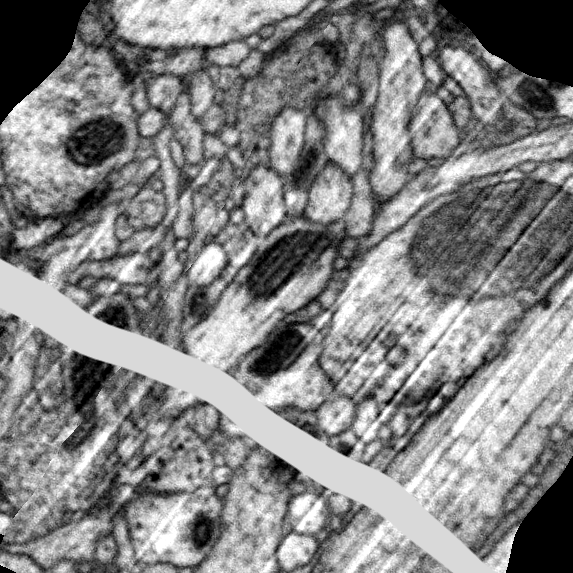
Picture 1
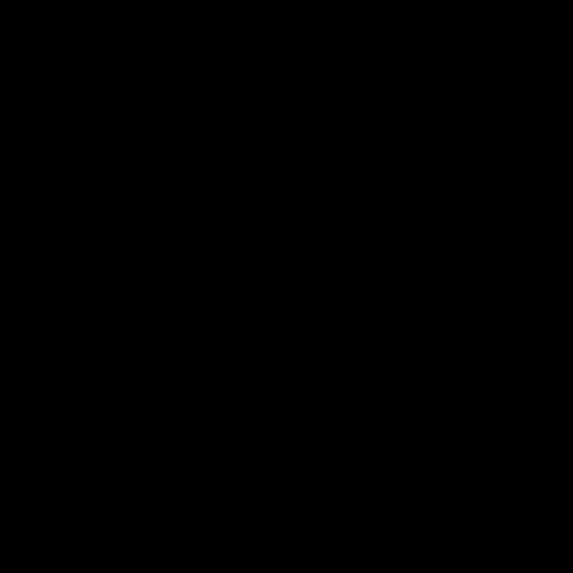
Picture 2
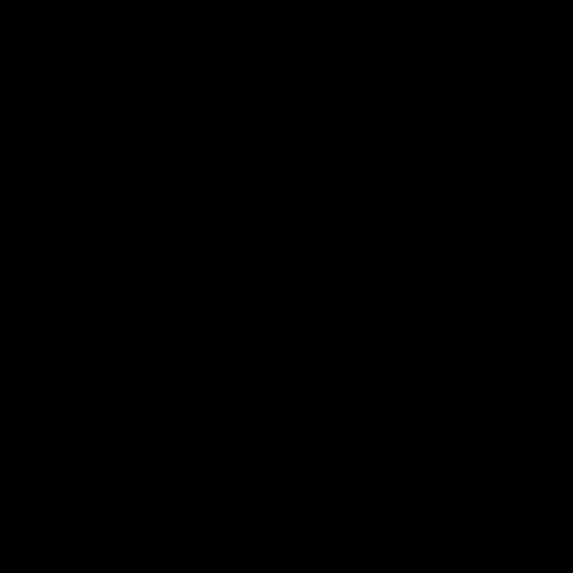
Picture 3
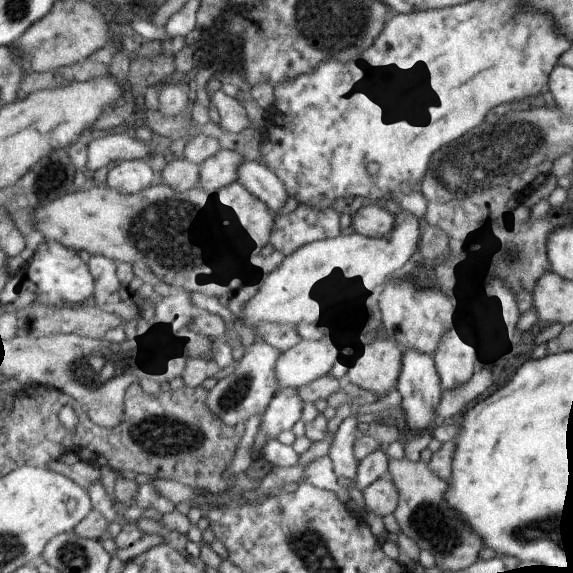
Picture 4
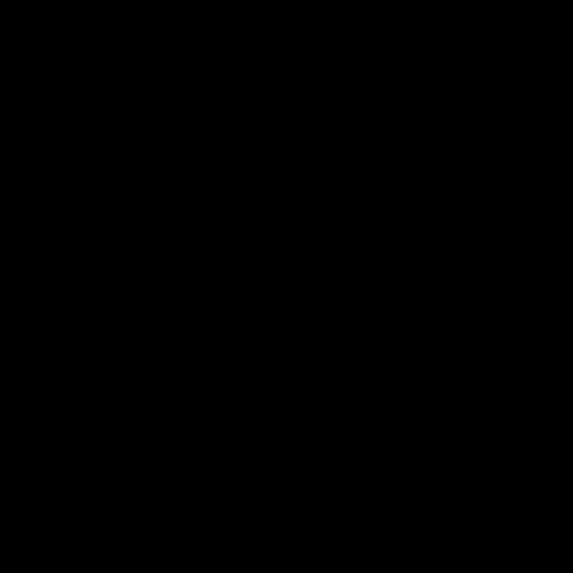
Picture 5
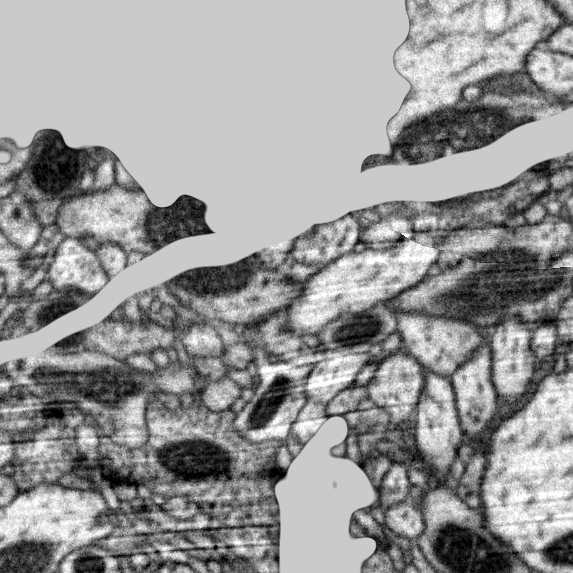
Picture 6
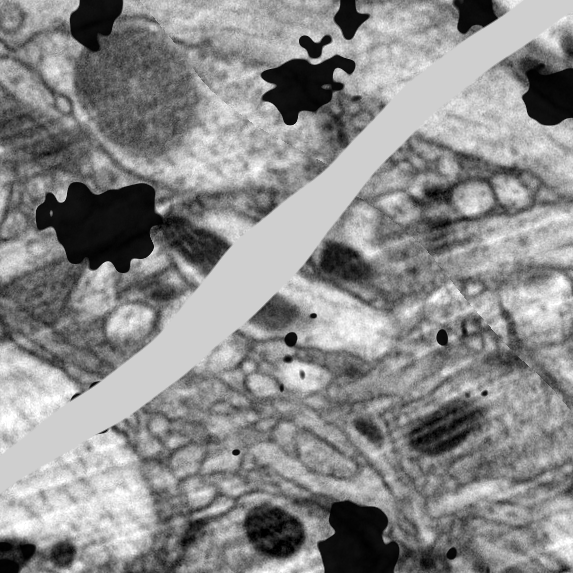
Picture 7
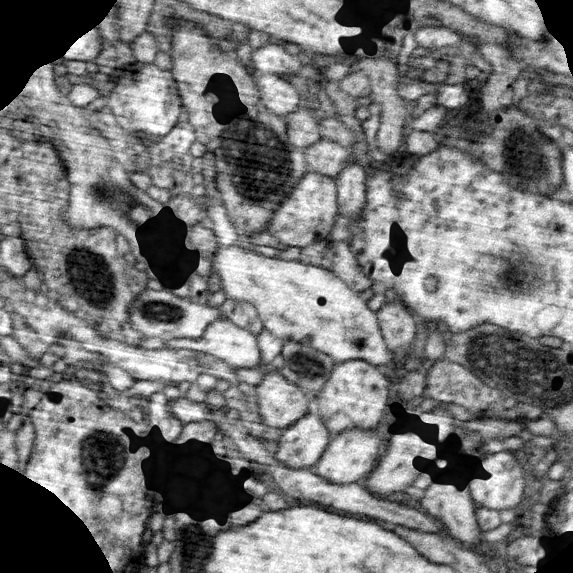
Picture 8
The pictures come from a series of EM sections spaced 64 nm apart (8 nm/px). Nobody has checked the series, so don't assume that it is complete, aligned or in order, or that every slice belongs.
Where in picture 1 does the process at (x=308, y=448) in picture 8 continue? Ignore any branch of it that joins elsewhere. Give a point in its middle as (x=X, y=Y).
(x=287, y=133)

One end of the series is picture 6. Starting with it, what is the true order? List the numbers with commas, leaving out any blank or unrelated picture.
6, 4, 8, 7, 1

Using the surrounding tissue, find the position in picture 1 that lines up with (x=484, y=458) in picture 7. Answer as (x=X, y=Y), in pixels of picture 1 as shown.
(x=48, y=394)

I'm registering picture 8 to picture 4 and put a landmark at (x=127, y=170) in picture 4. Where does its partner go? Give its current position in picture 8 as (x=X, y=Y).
(x=278, y=89)

